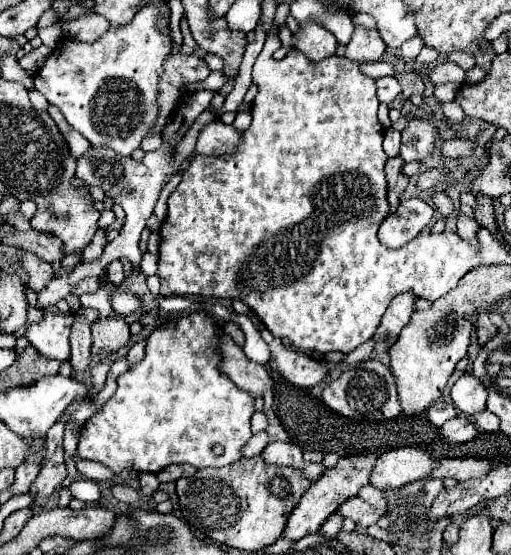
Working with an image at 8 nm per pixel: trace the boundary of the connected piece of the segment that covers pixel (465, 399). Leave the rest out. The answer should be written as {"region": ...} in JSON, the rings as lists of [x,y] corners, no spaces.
{"region":[[[463,372],[461,378],[451,388],[451,400],[453,404],[467,416],[473,416],[485,408],[487,402],[487,388],[483,382],[473,376],[471,372]]]}

